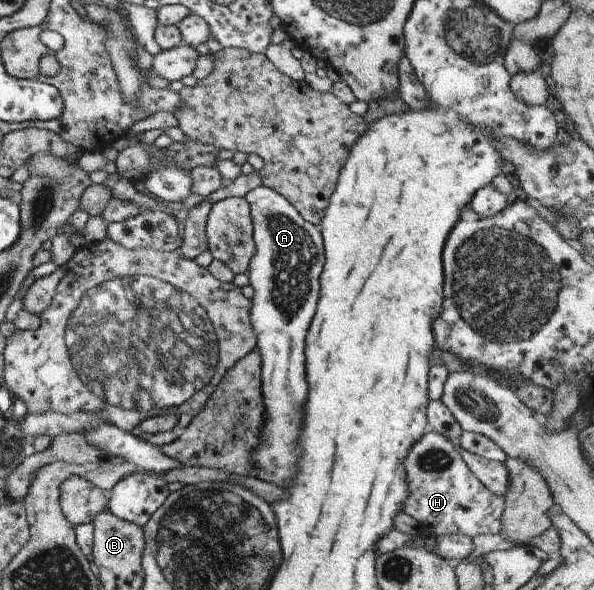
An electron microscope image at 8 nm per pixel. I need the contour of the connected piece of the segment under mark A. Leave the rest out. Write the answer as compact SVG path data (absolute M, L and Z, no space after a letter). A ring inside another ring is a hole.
M261 185L245 193L243 197L250 207L253 227L254 255L248 263L245 275L249 279L250 287L254 290L252 299L249 299L251 301L249 319L250 325L254 327L254 335L256 335L255 349L261 359L260 395L262 395L264 406L264 419L258 431L258 447L251 448L250 459L252 459L254 477L284 487L294 475L294 461L298 457L294 439L298 435L300 409L306 397L302 347L304 347L306 329L310 325L310 319L314 315L314 305L318 299L318 273L324 263L324 253L322 253L322 241L320 241L318 229L314 224L308 223L282 195Z

